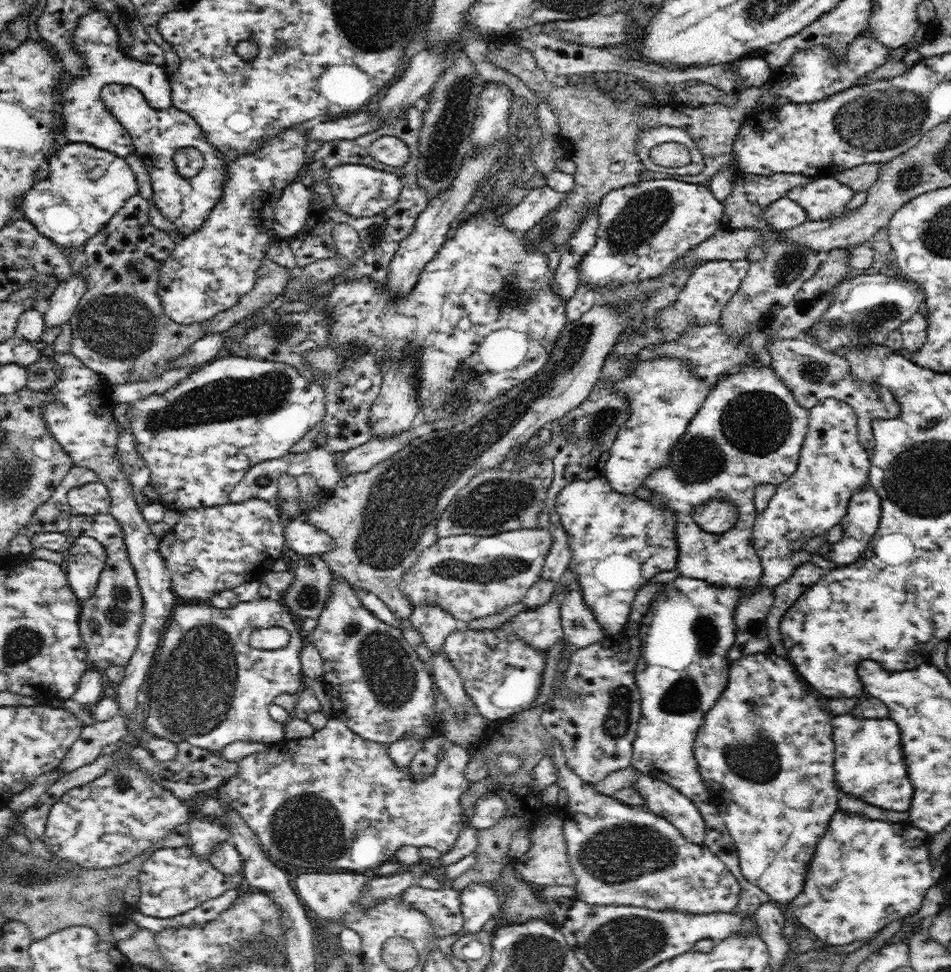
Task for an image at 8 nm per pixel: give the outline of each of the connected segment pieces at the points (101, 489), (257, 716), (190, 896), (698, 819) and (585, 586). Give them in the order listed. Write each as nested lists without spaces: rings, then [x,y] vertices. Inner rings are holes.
[[[102,481],[88,482],[69,490],[67,499],[72,515],[105,515],[111,507],[109,490]]]
[[[262,598],[238,604],[235,608],[212,607],[210,603],[187,602],[176,606],[172,622],[165,633],[162,654],[154,662],[148,677],[149,712],[145,734],[160,739],[189,742],[197,747],[220,752],[224,746],[238,740],[244,742],[275,743],[284,739],[284,726],[275,723],[268,714],[274,698],[284,692],[297,695],[304,687],[301,664],[304,635],[292,619],[285,602]],[[260,628],[284,628],[290,640],[284,648],[259,650],[249,645],[250,634]]]
[[[189,846],[154,848],[145,859],[138,877],[141,896],[136,909],[148,916],[172,918],[200,906],[208,899],[220,896],[228,889],[237,889],[242,880],[244,880],[243,873],[232,877],[222,875],[209,860],[192,854]]]
[[[637,771],[632,787],[643,798],[643,805],[665,818],[688,841],[703,845],[705,824],[697,805],[673,786]]]
[[[605,475],[576,479],[566,483],[556,495],[555,511],[567,534],[571,559],[569,570],[577,574],[584,605],[594,613],[606,636],[620,633],[627,624],[637,592],[655,574],[677,568],[676,519],[671,510],[662,510],[651,501],[638,499],[633,494],[616,492]]]

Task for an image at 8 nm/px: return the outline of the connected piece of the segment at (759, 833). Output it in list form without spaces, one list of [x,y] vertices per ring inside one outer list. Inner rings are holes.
[[[769,651],[747,655],[731,662],[730,669],[728,669],[726,690],[722,692],[716,704],[704,716],[702,727],[698,730],[698,735],[696,740],[694,740],[694,756],[696,756],[696,761],[698,761],[698,770],[702,775],[702,779],[704,779],[704,783],[710,789],[710,800],[708,802],[716,805],[731,837],[734,839],[734,844],[739,854],[742,874],[748,879],[748,882],[751,882],[754,886],[759,886],[766,894],[770,895],[770,900],[773,902],[789,904],[804,890],[806,874],[808,874],[809,865],[812,863],[812,858],[814,858],[816,846],[822,840],[824,832],[828,830],[828,824],[830,824],[832,816],[838,810],[838,800],[840,800],[841,793],[835,783],[835,770],[833,767],[835,744],[832,738],[832,734],[834,734],[832,717],[832,714],[824,712],[821,699],[813,692],[810,694],[808,688],[803,686],[799,673],[794,666]]]

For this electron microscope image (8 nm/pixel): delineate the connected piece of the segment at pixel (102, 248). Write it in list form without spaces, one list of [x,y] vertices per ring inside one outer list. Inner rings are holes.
[[[140,193],[128,198],[126,204],[110,218],[100,232],[85,243],[89,275],[87,289],[78,301],[69,325],[72,331],[71,352],[88,368],[105,376],[110,384],[134,384],[142,380],[158,378],[167,370],[167,364],[186,352],[200,337],[204,336],[205,322],[188,325],[175,323],[164,311],[158,295],[160,268],[170,257],[177,244],[172,236],[158,228],[149,212],[148,200]]]

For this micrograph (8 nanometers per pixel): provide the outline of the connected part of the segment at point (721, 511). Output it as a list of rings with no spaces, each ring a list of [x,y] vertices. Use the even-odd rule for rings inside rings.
[[[720,497],[695,506],[692,516],[702,530],[720,534],[732,529],[738,522],[738,509],[732,501]]]

